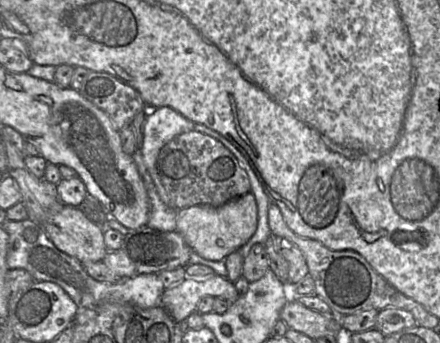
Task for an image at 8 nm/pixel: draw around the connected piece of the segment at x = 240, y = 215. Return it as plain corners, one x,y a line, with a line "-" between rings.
248,192
219,207
195,205
179,209
176,218
176,231
200,257
224,261
231,253
239,250
256,231
258,208
254,194

